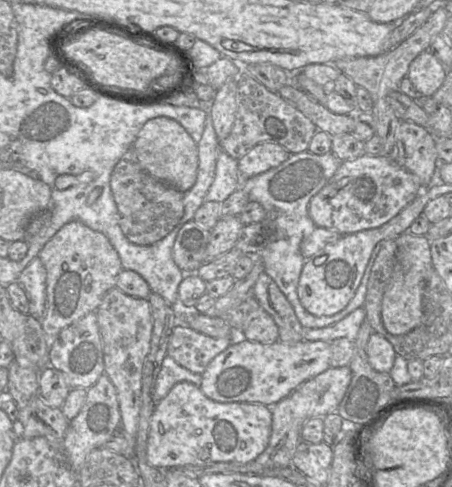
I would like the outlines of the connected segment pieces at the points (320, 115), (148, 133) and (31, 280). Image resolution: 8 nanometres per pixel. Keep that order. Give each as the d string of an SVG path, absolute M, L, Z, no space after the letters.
M294 83L283 86L277 93L310 119L318 131L331 135L351 134L355 128L354 117L331 112L324 105L311 99Z
M156 117L148 120L133 145L139 164L153 178L185 193L196 183L199 159L197 143L176 120Z
M37 256L22 271L17 282L24 288L29 299L29 314L40 320L46 302L46 269Z

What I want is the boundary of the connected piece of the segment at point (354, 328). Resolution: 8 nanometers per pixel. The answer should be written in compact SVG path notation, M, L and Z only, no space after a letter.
M363 307L356 309L336 324L324 328L304 328L303 340L332 342L335 339L347 338L355 341L362 323L366 320Z

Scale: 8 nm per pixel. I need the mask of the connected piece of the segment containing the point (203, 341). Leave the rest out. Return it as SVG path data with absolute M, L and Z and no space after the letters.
M179 323L169 339L167 355L196 374L203 374L210 362L233 344L231 337L213 338Z

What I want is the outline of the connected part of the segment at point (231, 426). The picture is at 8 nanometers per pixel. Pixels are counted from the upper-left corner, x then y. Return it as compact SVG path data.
M179 382L159 401L150 420L146 456L148 463L161 470L217 462L247 464L267 448L272 432L272 409L261 403L222 403L208 398L200 387Z

